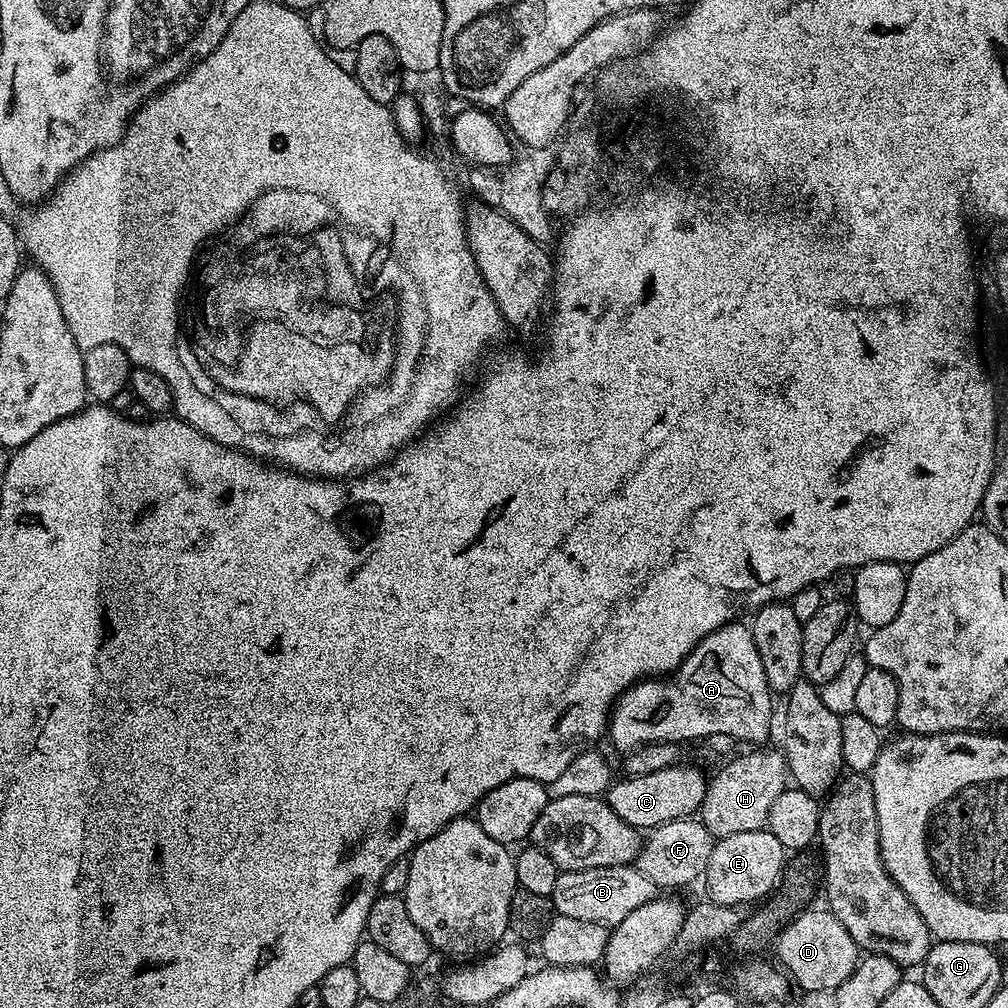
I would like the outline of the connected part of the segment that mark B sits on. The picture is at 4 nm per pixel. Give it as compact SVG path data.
M623 864L613 868L591 868L581 872L561 872L558 882L554 882L554 890L551 894L551 902L555 915L566 918L582 918L582 922L598 922L615 926L618 922L625 920L630 913L638 910L638 906L646 906L646 902L655 900L658 889L646 874L642 874L635 866Z

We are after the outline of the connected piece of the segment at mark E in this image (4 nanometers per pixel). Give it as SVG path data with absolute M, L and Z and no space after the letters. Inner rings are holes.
M764 828L719 837L713 843L710 862L702 877L702 884L708 887L707 899L726 906L752 906L763 901L781 883L786 868L784 856L786 849L782 842L778 842L778 838Z

